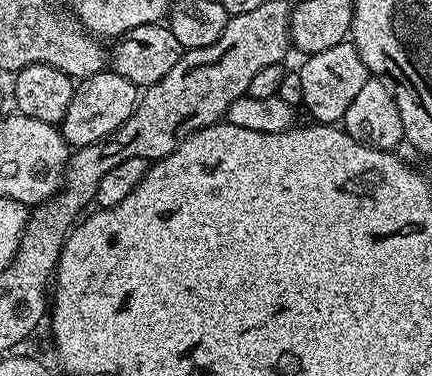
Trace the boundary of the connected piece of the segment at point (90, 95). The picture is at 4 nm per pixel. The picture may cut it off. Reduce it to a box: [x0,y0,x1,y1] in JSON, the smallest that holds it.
[58,68,138,148]

